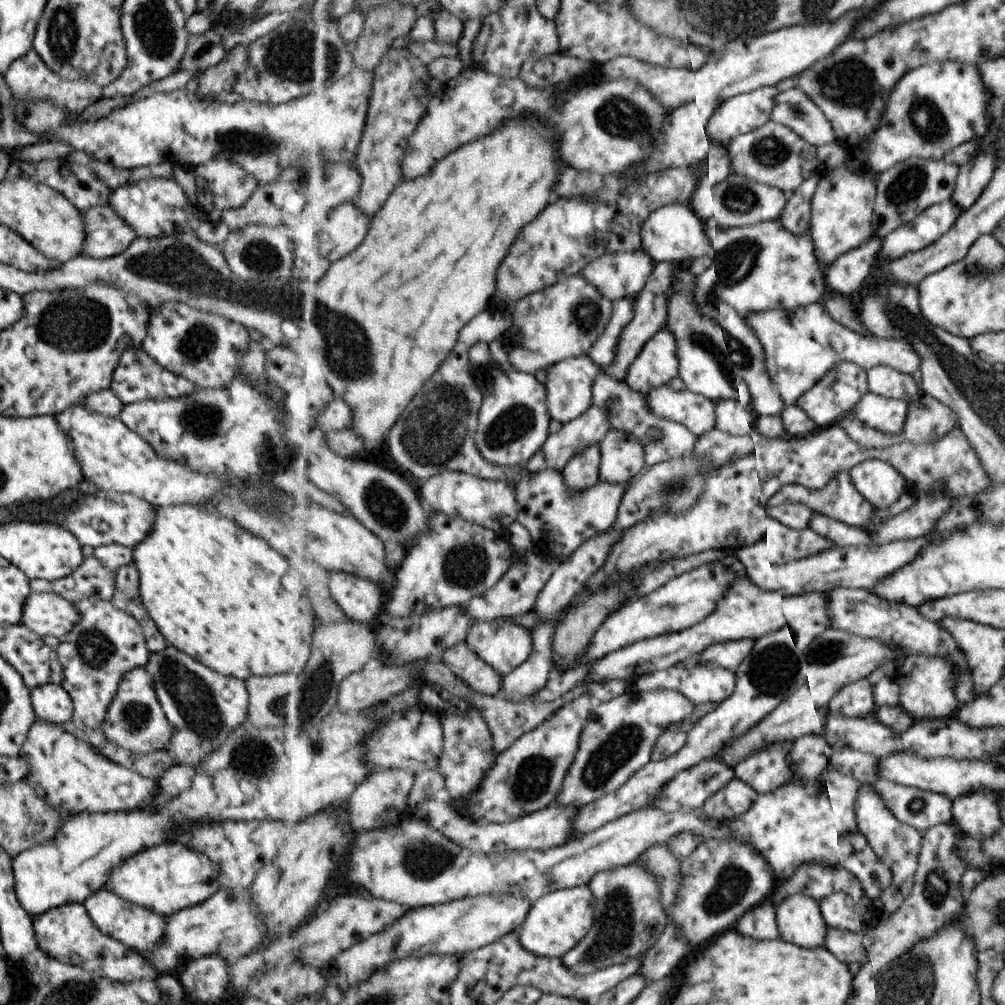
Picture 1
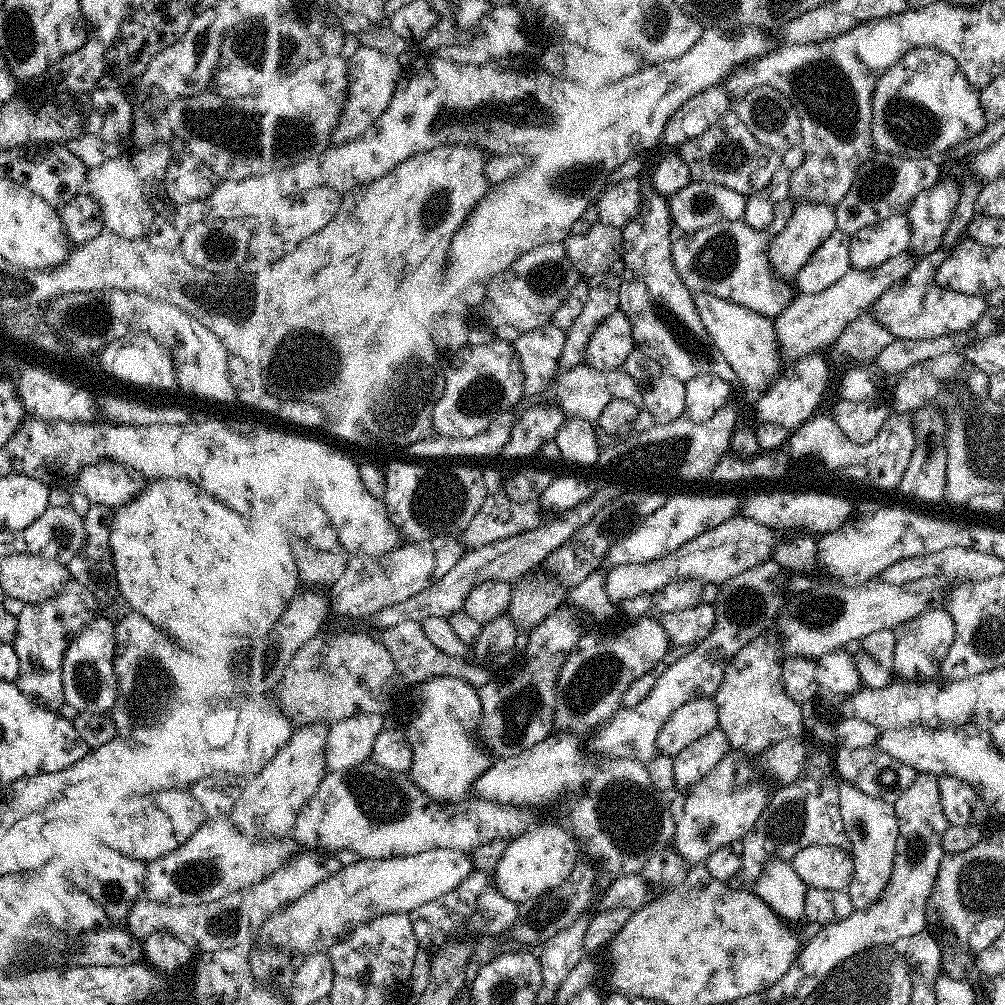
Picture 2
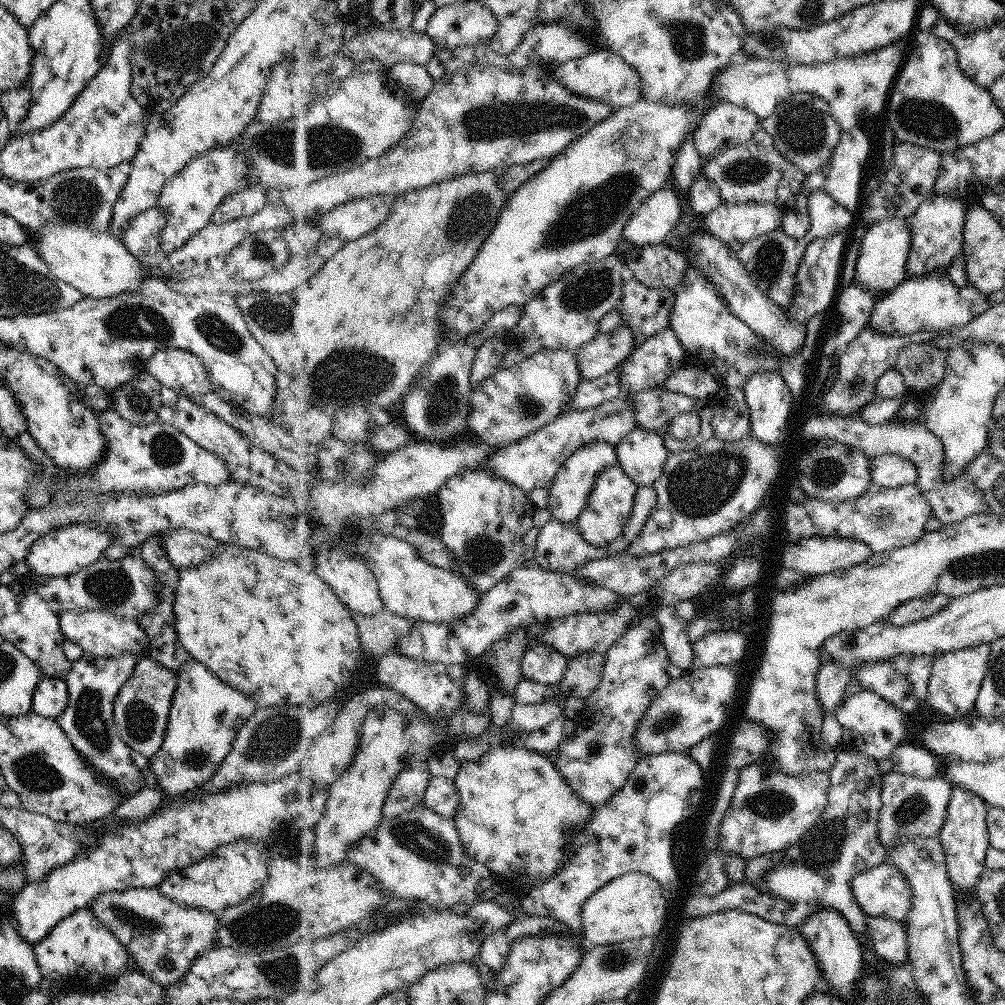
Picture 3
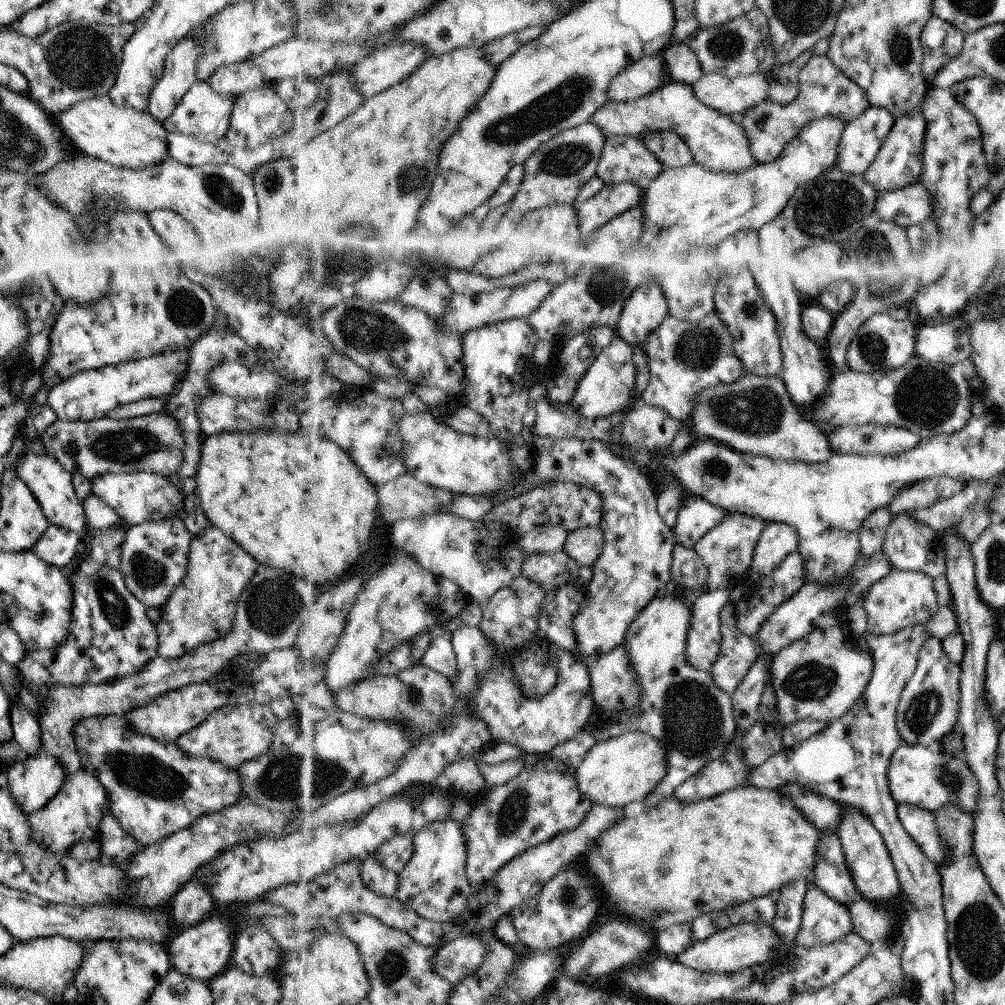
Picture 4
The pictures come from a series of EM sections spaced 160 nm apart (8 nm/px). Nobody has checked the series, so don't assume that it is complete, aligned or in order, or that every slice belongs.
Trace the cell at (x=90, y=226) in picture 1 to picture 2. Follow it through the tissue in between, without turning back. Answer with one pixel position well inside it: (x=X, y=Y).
(x=84, y=219)

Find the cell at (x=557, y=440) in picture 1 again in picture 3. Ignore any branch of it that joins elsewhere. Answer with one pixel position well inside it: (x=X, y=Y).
(x=569, y=494)

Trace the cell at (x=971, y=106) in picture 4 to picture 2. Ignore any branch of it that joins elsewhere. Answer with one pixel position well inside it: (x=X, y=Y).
(x=970, y=269)

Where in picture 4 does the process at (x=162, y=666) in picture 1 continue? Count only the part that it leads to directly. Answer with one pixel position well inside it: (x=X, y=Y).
(x=202, y=607)

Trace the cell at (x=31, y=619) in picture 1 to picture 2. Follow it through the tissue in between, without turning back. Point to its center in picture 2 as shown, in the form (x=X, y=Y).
(x=23, y=576)

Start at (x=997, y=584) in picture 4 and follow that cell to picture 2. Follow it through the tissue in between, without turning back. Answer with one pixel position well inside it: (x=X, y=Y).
(x=924, y=644)

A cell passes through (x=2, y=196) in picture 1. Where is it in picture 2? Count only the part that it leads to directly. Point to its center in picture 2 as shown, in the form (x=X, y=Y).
(x=18, y=225)

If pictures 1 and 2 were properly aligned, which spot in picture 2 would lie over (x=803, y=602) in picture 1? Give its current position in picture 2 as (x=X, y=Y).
(x=776, y=559)

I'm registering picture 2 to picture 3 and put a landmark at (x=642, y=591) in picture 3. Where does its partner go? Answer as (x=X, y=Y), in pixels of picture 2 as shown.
(x=588, y=537)

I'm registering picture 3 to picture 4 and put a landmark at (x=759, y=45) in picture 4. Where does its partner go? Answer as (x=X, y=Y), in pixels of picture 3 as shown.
(x=767, y=177)

